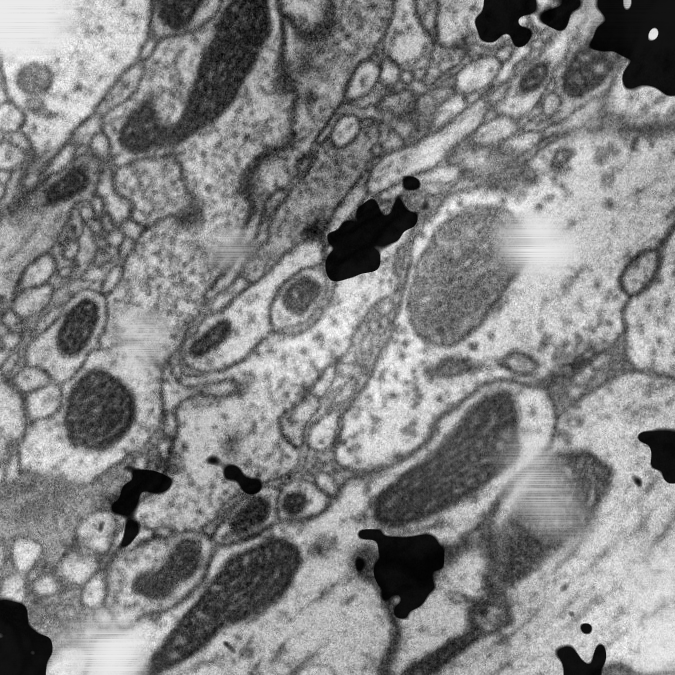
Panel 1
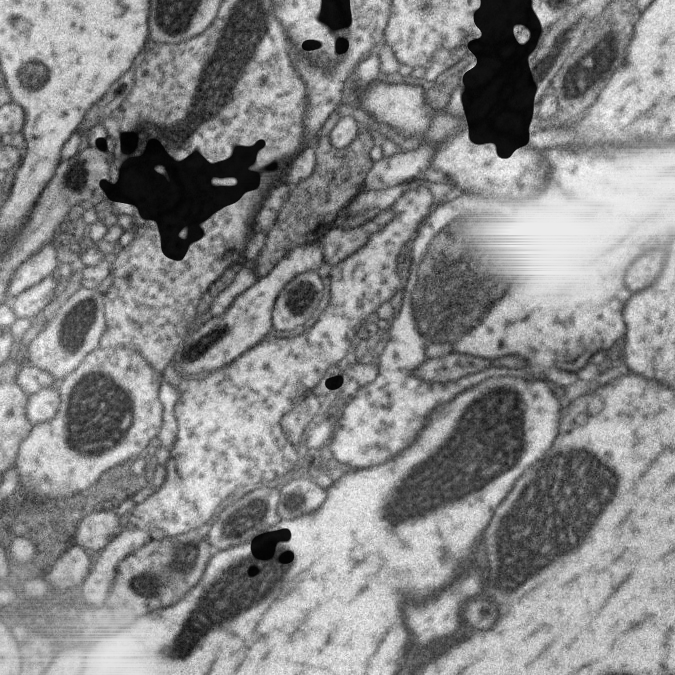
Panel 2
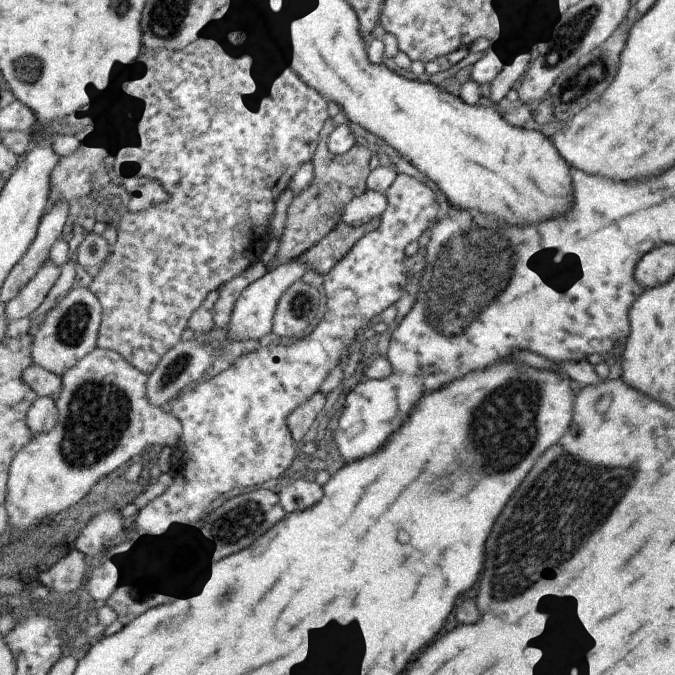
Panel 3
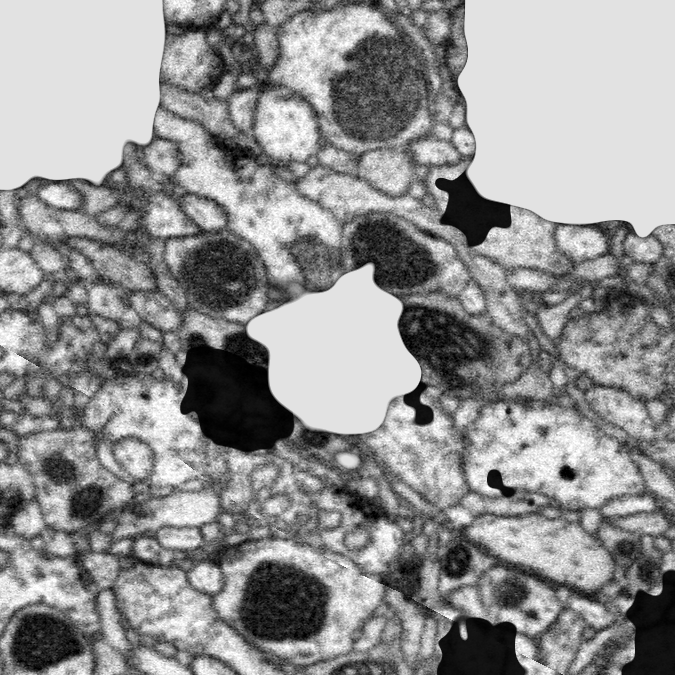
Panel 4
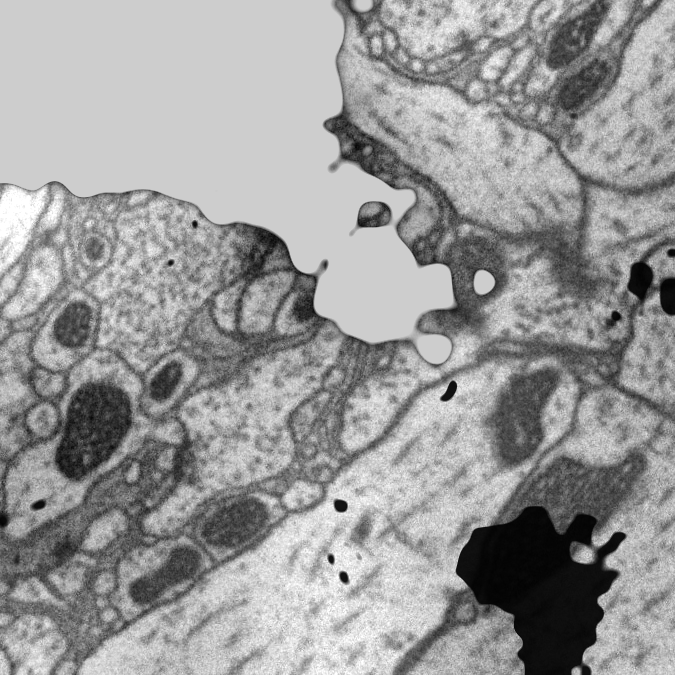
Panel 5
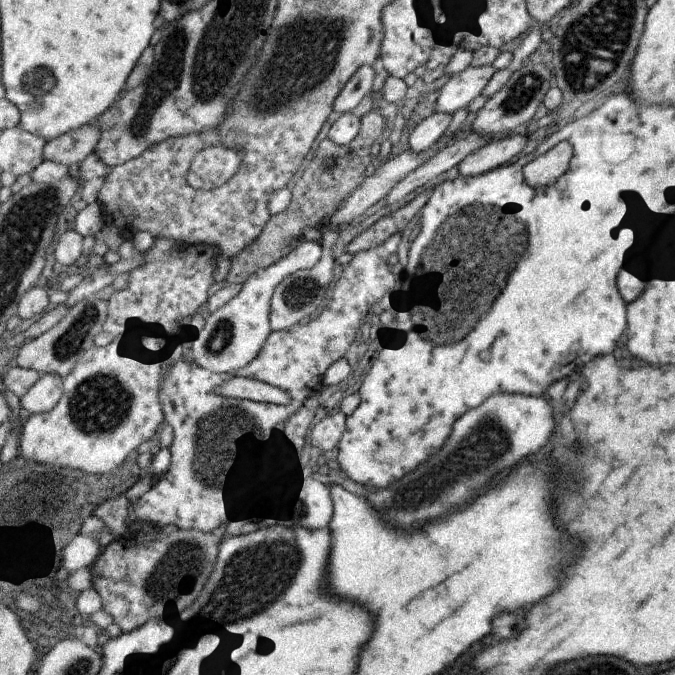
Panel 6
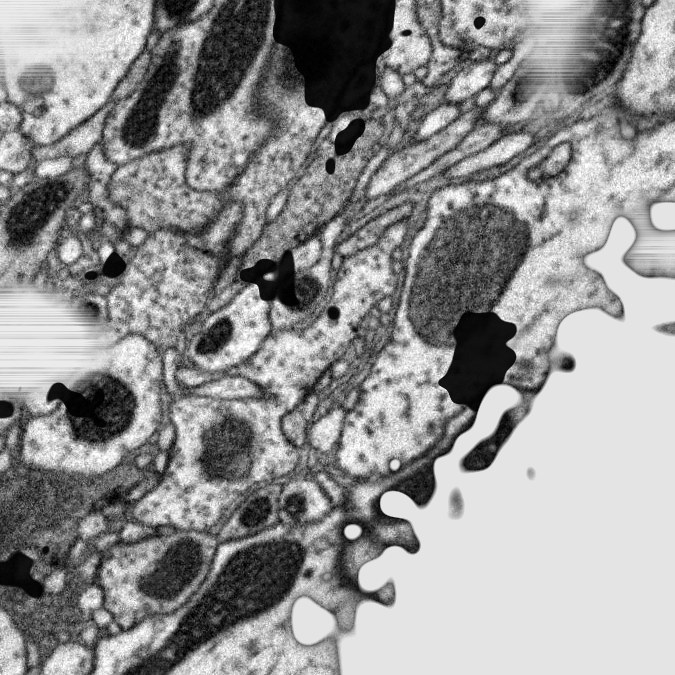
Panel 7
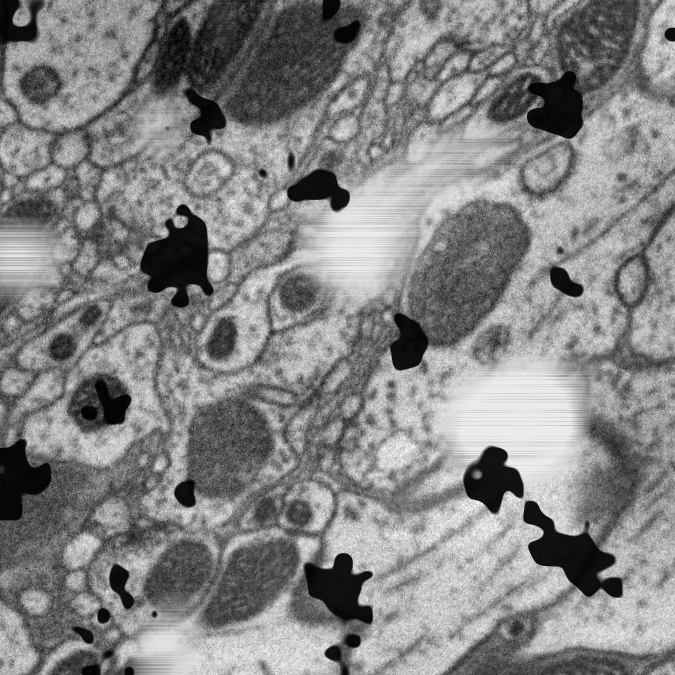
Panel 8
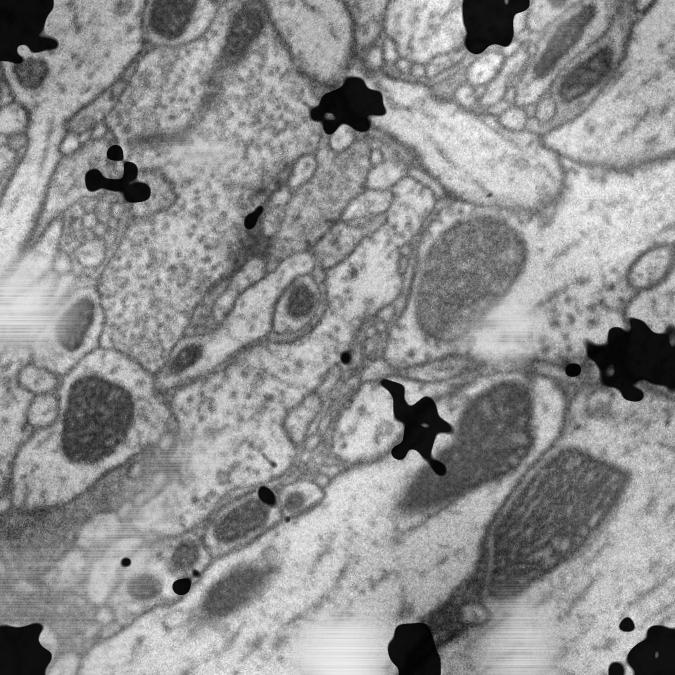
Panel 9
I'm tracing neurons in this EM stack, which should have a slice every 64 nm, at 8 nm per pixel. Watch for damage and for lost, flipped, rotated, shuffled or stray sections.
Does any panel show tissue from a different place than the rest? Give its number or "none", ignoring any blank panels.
4

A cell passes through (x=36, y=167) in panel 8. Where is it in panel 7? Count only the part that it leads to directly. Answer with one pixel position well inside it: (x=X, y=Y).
(x=14, y=153)

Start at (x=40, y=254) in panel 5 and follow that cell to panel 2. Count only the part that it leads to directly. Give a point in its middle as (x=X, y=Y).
(x=34, y=300)

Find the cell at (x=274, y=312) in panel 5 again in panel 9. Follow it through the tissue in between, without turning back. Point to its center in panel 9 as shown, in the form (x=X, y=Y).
(x=253, y=317)

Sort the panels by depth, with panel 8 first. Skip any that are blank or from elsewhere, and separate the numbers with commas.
8, 6, 7, 1, 2, 9, 3, 5

